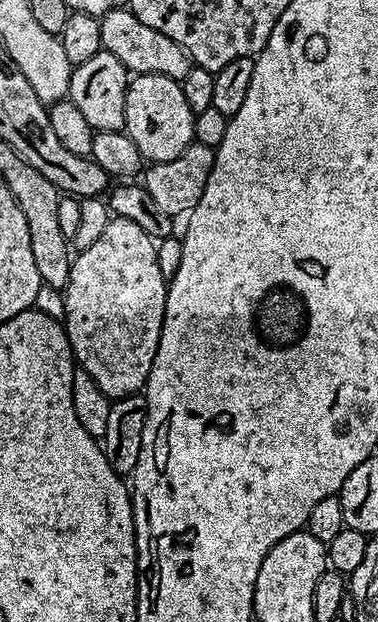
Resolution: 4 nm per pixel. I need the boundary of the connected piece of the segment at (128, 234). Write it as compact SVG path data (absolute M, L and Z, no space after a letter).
M113 217L109 221L109 225L105 225L101 237L97 237L97 241L93 241L93 245L89 245L89 249L78 252L71 261L71 276L67 282L63 297L65 326L67 328L67 336L71 342L71 352L75 354L76 364L81 368L82 374L95 384L96 392L111 401L124 399L126 395L140 394L146 388L147 378L153 369L153 357L159 348L159 338L163 328L163 314L165 313L168 285L168 280L161 273L161 269L157 269L156 246L156 240L151 239L149 233L145 233L145 229L140 229L139 226L133 225L133 221L125 221L124 219Z

